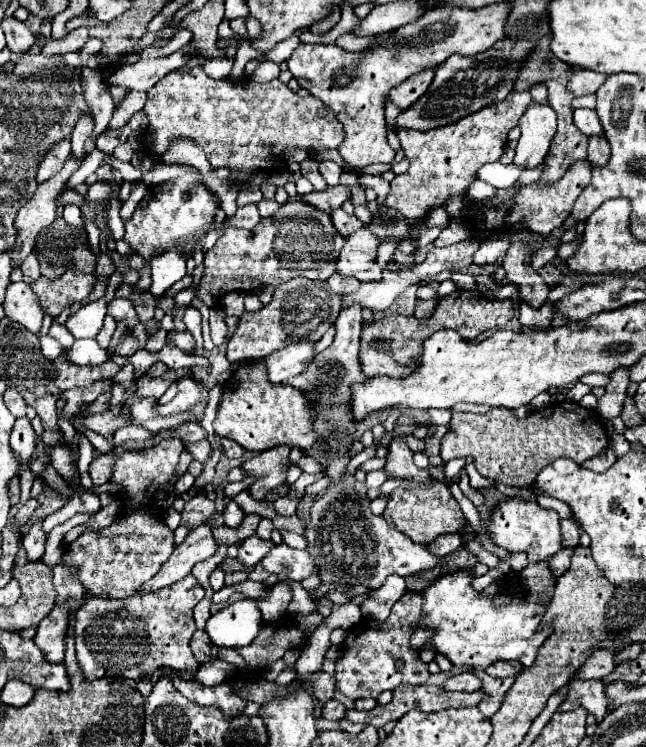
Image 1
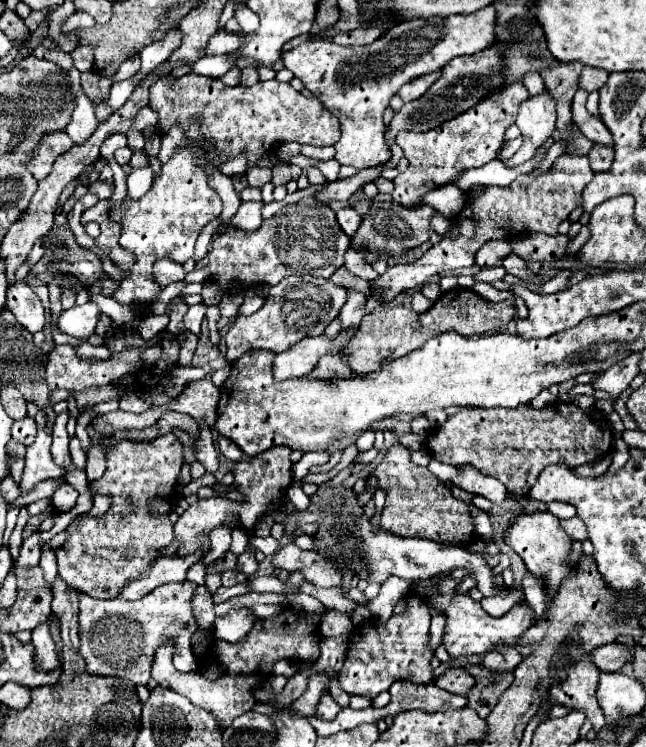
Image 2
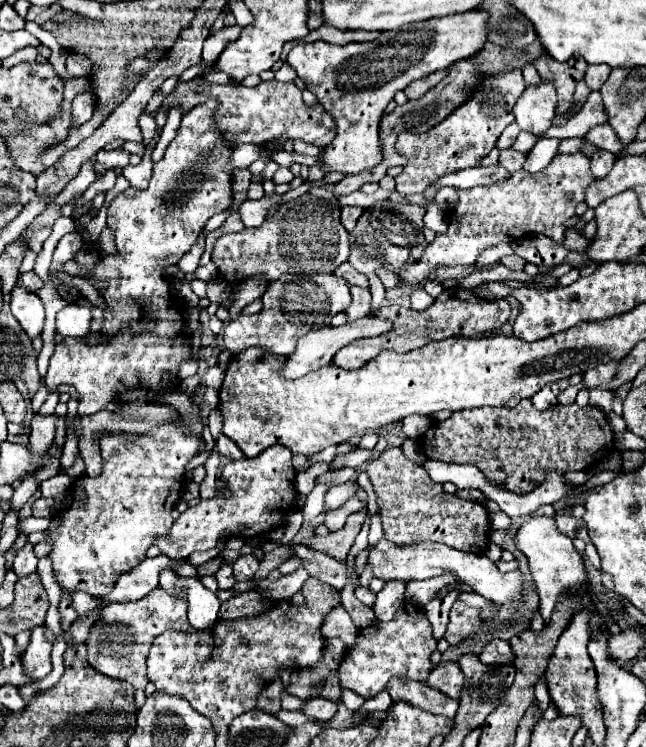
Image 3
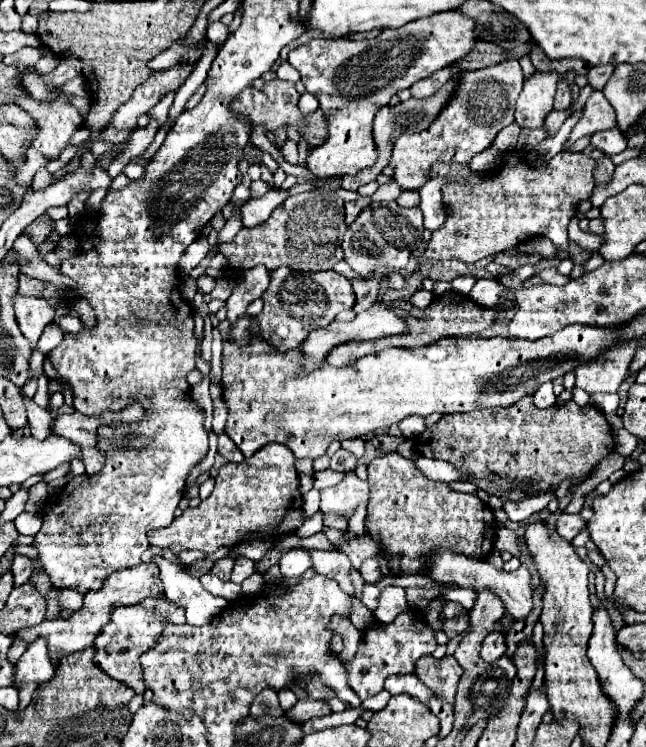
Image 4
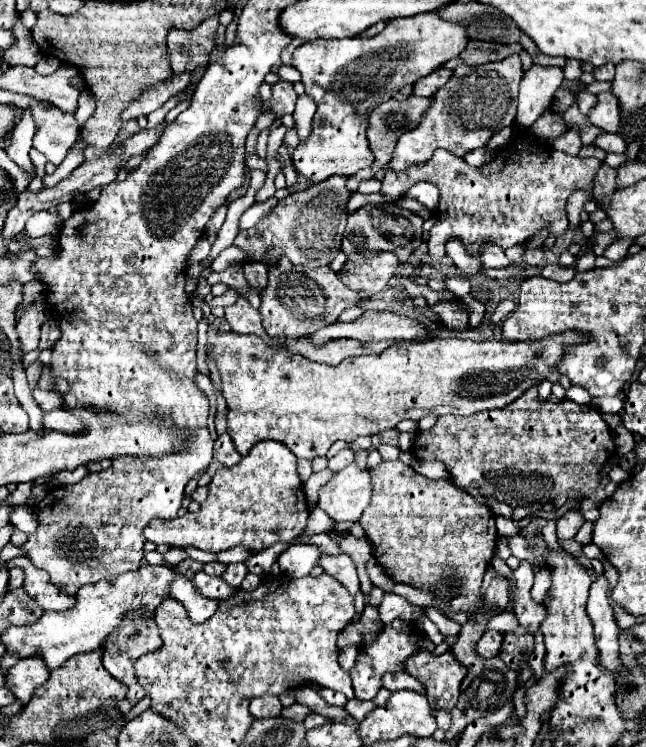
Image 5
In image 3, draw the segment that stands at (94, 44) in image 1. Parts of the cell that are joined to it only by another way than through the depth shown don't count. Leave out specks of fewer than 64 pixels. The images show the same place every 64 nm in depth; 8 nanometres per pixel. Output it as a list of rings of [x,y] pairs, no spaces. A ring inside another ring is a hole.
[[[69,53],[66,59],[66,70],[75,77],[86,77],[90,73],[92,63],[86,56]]]

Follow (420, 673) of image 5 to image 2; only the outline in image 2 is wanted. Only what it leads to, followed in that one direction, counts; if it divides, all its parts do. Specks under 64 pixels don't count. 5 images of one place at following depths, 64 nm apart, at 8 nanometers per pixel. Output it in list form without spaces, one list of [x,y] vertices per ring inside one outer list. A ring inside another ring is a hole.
[[[448,668],[434,682],[436,682],[438,688],[448,690],[452,694],[462,694],[462,696],[474,686],[474,678],[466,670],[462,670],[462,668]]]

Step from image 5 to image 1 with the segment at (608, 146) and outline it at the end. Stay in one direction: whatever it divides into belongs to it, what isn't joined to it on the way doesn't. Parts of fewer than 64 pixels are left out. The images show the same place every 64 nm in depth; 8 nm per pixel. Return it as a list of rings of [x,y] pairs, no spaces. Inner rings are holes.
[[[576,108],[574,110],[574,124],[586,136],[604,136],[604,128],[596,116],[596,110]]]

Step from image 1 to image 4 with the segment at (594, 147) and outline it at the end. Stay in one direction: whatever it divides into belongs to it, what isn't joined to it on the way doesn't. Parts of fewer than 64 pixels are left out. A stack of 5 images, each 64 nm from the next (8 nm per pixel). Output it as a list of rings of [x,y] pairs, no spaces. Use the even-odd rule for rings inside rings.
[[[604,156],[602,160],[598,160],[598,164],[596,164],[596,168],[594,168],[596,186],[608,184],[608,180],[612,180],[612,172],[614,172],[614,164],[610,162],[608,156]]]

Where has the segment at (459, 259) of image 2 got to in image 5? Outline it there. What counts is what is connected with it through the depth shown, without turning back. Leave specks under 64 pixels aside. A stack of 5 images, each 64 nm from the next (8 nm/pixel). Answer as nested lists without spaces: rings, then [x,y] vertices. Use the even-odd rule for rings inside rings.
[[[514,124],[514,128],[522,134],[514,134],[512,142],[498,152],[498,156],[486,162],[480,168],[474,168],[466,164],[462,158],[452,156],[450,152],[436,150],[432,154],[432,160],[428,164],[414,164],[408,168],[408,172],[398,172],[398,178],[406,182],[410,188],[416,182],[432,182],[440,188],[440,202],[438,202],[438,216],[436,224],[430,230],[430,256],[432,258],[444,258],[444,242],[452,236],[460,238],[468,250],[468,254],[476,256],[480,244],[484,242],[494,242],[502,248],[510,248],[512,244],[524,244],[530,240],[534,234],[538,234],[544,226],[550,226],[550,234],[560,236],[568,228],[568,218],[566,218],[566,200],[572,190],[584,188],[592,190],[592,180],[596,172],[600,170],[600,160],[598,158],[578,158],[578,155],[566,154],[556,148],[552,148],[548,142],[534,140],[528,136],[526,128],[520,128],[520,124]]]

